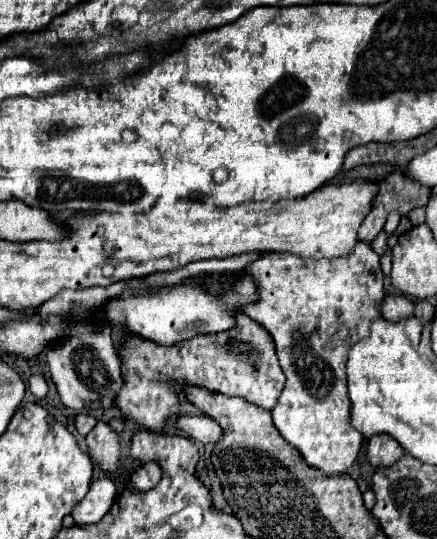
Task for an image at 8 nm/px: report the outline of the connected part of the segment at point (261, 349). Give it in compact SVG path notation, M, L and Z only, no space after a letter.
M238 314L236 320L236 328L230 332L196 336L186 344L176 344L170 348L152 344L150 340L142 340L134 334L124 334L124 342L118 350L126 380L122 394L118 394L116 400L120 414L126 420L136 420L150 430L160 430L180 412L176 392L166 384L168 380L172 380L178 388L186 382L212 392L222 392L226 396L242 396L260 408L272 410L284 388L284 372L278 364L274 342L270 334L246 314Z

